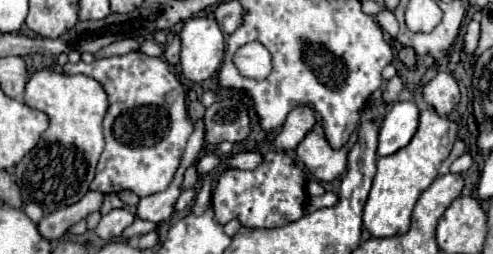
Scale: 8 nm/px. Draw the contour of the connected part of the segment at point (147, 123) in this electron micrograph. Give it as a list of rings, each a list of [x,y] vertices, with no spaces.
[[[142,52],[94,60],[92,64],[64,64],[64,74],[84,74],[98,80],[108,94],[108,112],[104,118],[106,148],[100,156],[92,190],[110,194],[130,190],[144,198],[162,192],[176,174],[188,136],[194,130],[186,112],[186,88],[178,82],[164,58],[152,58]]]

